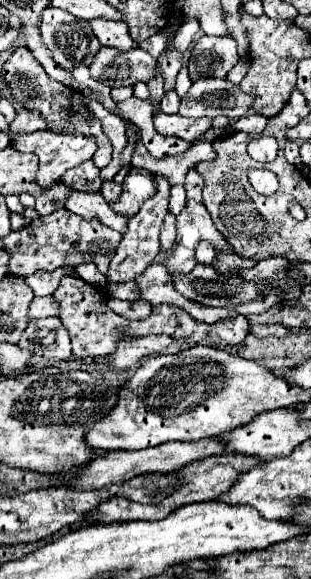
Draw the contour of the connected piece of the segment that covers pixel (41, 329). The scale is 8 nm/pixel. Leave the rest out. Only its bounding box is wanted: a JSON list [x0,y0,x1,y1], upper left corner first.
[19,317,71,359]

